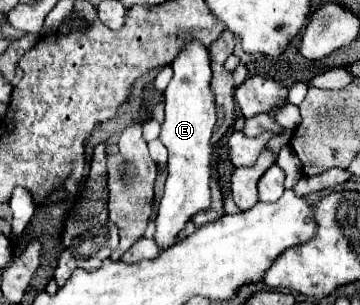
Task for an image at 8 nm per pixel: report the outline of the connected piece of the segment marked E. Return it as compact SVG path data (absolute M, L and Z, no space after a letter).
M192 41L172 61L174 77L164 91L166 119L162 123L160 141L168 149L168 179L156 217L156 243L166 249L176 243L176 235L192 219L194 213L210 207L210 161L214 147L210 145L216 123L216 107L210 91L210 57L200 41Z

